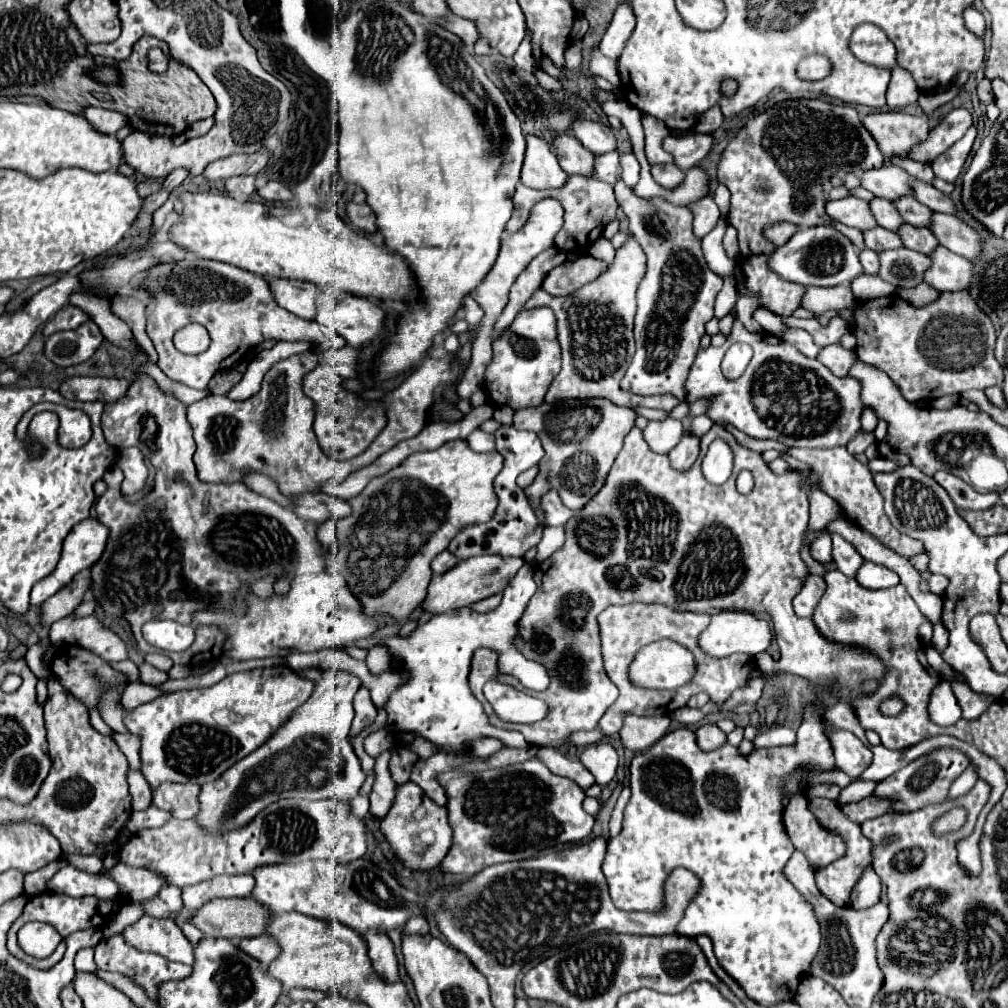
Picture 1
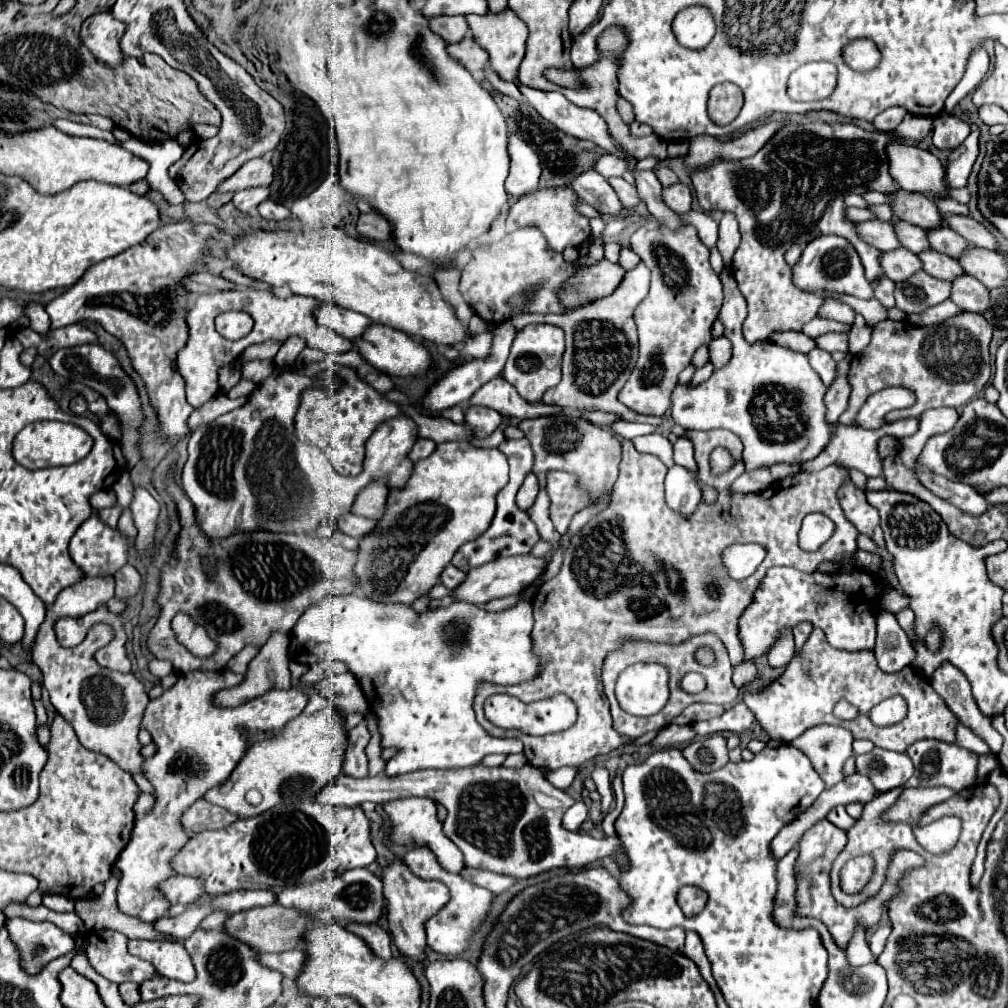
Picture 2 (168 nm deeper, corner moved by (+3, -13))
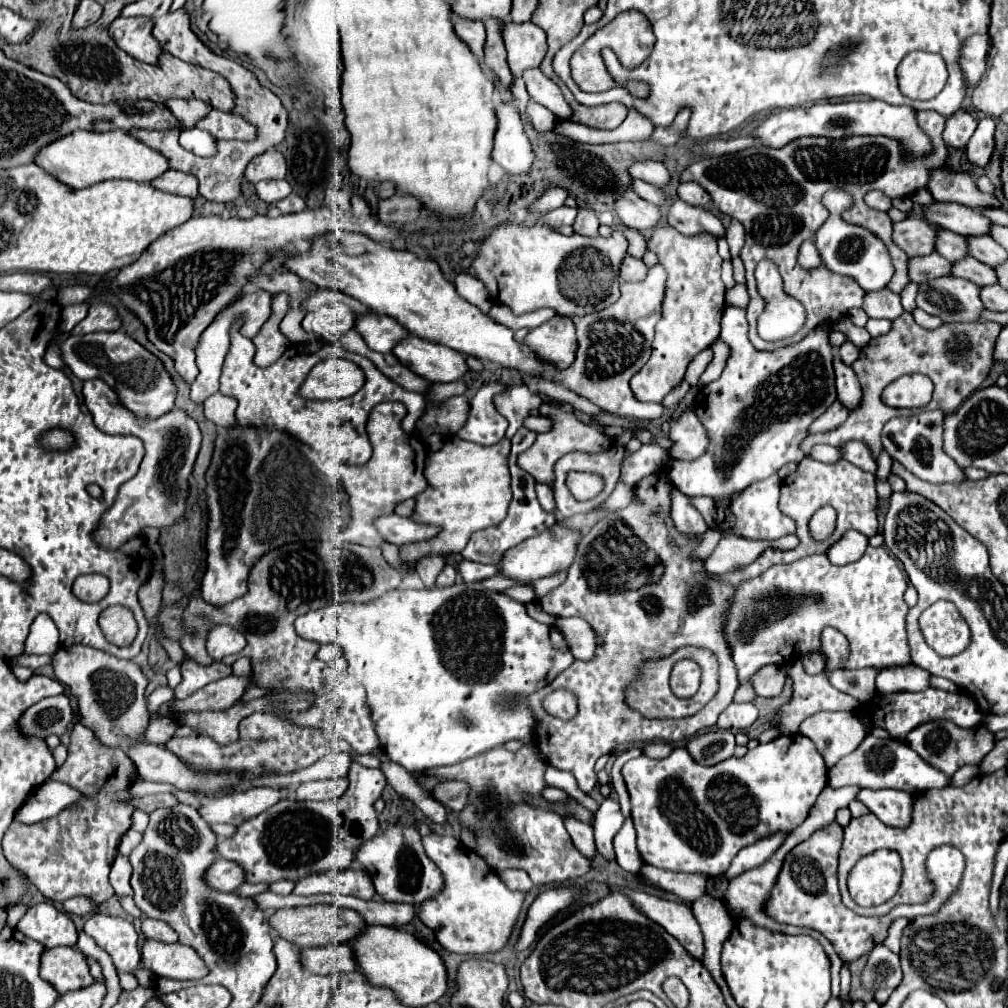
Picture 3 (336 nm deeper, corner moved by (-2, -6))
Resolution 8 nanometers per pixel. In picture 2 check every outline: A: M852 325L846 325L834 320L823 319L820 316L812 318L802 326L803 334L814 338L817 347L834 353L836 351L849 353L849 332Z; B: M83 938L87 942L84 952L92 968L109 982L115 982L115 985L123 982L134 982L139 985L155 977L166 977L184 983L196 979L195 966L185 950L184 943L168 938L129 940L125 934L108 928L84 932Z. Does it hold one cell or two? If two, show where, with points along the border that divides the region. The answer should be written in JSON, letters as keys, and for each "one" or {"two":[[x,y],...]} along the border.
{"A":{"two":[[848,333],[845,331],[824,332],[815,339]]},"B":{"two":[[129,940],[126,946],[127,950],[133,955],[145,959],[159,976]]}}

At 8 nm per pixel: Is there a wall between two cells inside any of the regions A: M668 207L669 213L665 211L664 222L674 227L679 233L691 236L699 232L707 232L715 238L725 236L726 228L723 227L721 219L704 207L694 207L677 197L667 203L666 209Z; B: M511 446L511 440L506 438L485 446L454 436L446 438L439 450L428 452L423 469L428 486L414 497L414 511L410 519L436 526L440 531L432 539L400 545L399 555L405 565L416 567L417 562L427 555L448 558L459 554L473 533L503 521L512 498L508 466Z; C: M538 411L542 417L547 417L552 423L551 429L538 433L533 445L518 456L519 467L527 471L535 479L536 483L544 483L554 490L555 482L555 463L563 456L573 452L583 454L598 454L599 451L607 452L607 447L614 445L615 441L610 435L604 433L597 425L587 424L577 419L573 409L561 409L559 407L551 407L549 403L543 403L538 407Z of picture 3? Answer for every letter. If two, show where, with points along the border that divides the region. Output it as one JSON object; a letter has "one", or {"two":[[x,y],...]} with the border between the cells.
{"A":"one","B":"one","C":"one"}

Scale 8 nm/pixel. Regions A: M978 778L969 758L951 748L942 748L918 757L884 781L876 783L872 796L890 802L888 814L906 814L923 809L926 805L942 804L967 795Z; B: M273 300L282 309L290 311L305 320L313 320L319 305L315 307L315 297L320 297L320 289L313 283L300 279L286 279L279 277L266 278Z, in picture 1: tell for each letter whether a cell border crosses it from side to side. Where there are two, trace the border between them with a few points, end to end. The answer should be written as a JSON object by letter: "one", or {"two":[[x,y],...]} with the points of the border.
{"A":{"two":[[970,765],[950,785],[947,794],[948,799]]},"B":"one"}

